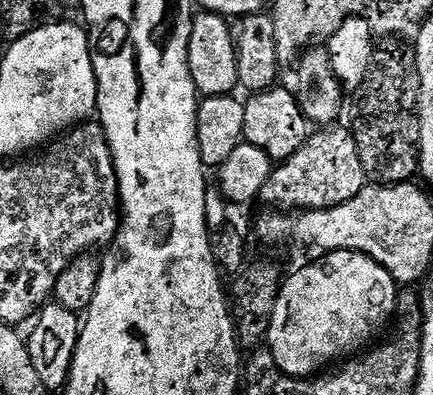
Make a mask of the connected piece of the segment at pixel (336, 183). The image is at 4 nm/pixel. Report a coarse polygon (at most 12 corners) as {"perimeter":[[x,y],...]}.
{"perimeter":[[351,129],[315,131],[259,196],[329,210],[366,185]]}

